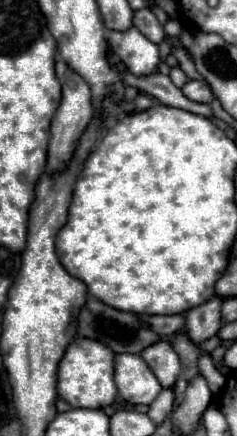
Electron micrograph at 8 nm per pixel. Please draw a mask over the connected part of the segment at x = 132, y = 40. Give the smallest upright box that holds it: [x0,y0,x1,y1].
[106,28,160,76]

